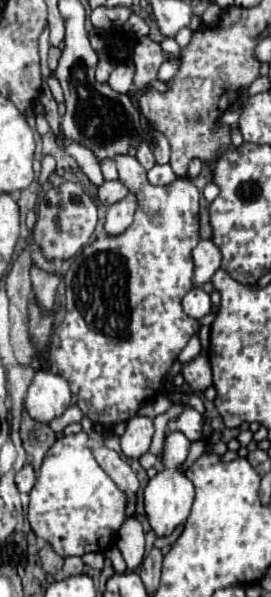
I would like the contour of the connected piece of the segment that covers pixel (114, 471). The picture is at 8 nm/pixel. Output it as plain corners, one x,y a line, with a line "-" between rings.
96,447
94,451
94,459
98,461
98,465
112,477
112,481
126,493
128,497
128,507
126,507
126,515
134,515
134,505
136,505
136,491
138,491
138,477
132,471
132,467
112,449
108,447

